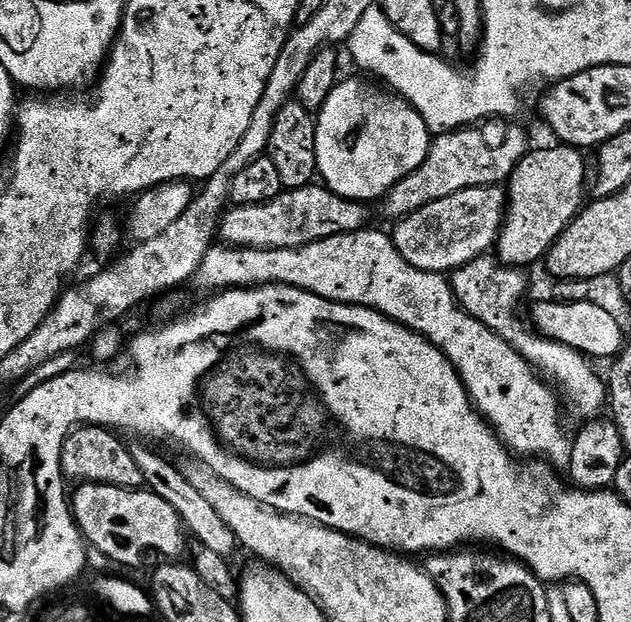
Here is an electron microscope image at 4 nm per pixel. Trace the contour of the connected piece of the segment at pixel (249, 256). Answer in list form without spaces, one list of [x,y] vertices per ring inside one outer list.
[[[363,229],[326,237],[299,248],[214,245],[191,277],[191,286],[231,289],[281,283],[335,303],[369,307],[403,327],[425,335],[454,365],[477,411],[496,430],[500,442],[520,457],[543,457],[557,469],[572,465],[572,439],[564,436],[557,392],[502,337],[461,311],[451,282],[438,272],[423,272],[402,257],[391,234]]]

